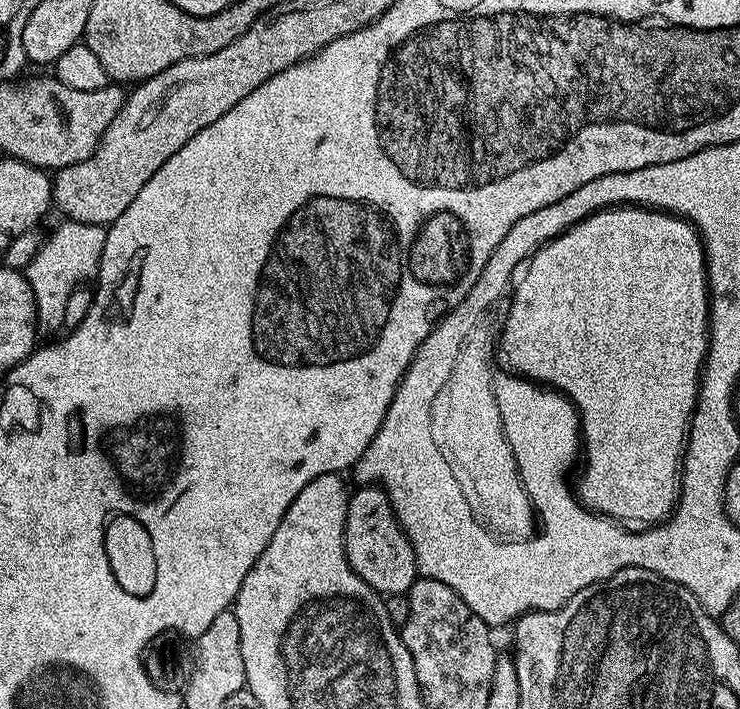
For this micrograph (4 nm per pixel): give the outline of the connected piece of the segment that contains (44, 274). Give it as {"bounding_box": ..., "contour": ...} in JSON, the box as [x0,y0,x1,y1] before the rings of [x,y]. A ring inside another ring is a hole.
{"bounding_box":[26,219,108,332],"contour":[[[69,219],[60,223],[64,224],[58,225],[46,236],[26,269],[28,285],[34,294],[39,327],[48,332],[61,331],[64,328],[66,301],[73,290],[95,281],[108,233],[103,224],[87,224]]]}

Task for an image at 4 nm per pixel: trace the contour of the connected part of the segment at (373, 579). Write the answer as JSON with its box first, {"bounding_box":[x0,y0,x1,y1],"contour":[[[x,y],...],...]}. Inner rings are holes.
{"bounding_box":[344,486,418,597],"contour":[[[360,486],[349,495],[344,549],[354,574],[358,574],[362,582],[366,582],[375,592],[385,597],[407,594],[418,578],[414,546],[406,533],[400,529],[396,512],[392,509],[388,493],[383,487]]]}

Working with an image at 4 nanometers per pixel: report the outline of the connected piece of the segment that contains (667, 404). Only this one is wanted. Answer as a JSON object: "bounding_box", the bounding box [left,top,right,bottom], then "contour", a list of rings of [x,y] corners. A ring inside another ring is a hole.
{"bounding_box":[498,206,708,530],"contour":[[[617,206],[589,216],[586,221],[587,228],[588,240],[580,240],[579,227],[569,228],[555,240],[549,240],[527,261],[510,293],[512,305],[508,308],[508,317],[504,320],[504,333],[501,334],[500,340],[498,336],[498,348],[502,353],[503,363],[515,375],[564,393],[579,409],[582,456],[583,459],[588,459],[584,477],[580,480],[580,492],[578,488],[578,496],[584,507],[621,525],[635,526],[643,530],[665,523],[678,503],[684,450],[692,423],[692,411],[696,408],[704,357],[708,355],[708,266],[700,233],[687,220],[672,214],[645,210],[640,206]]]}

